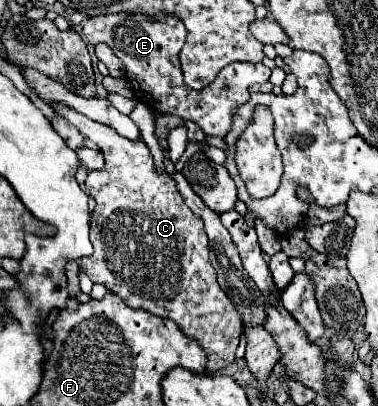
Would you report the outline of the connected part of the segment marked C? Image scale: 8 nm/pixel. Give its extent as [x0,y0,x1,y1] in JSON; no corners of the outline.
[52,103,242,373]

